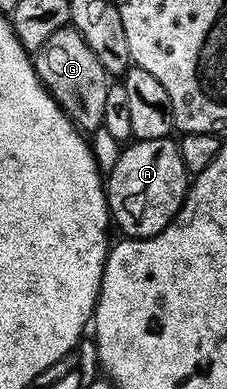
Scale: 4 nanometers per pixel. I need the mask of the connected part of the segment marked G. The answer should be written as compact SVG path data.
M73 26L57 30L34 53L35 69L47 93L63 107L63 113L75 123L75 127L84 133L94 133L103 127L105 114L105 94L109 87L107 71L97 62L97 54L89 50L89 42Z

